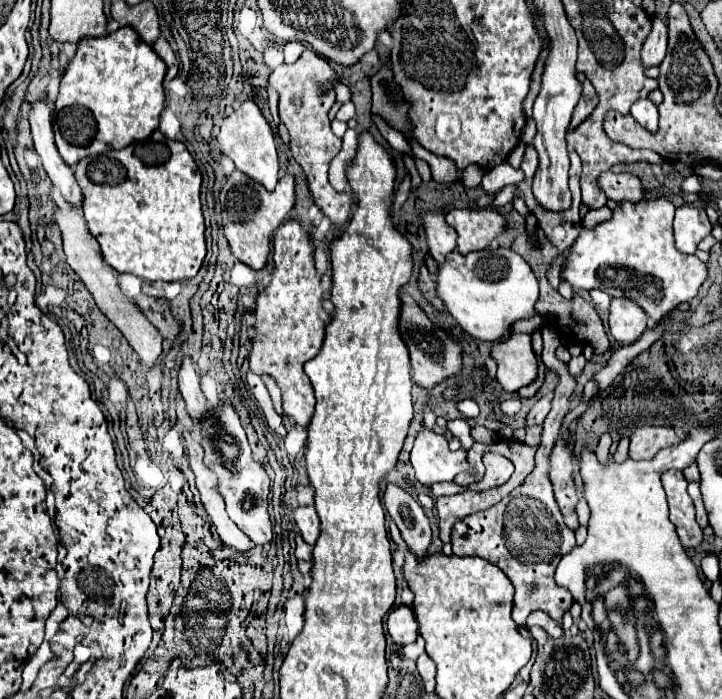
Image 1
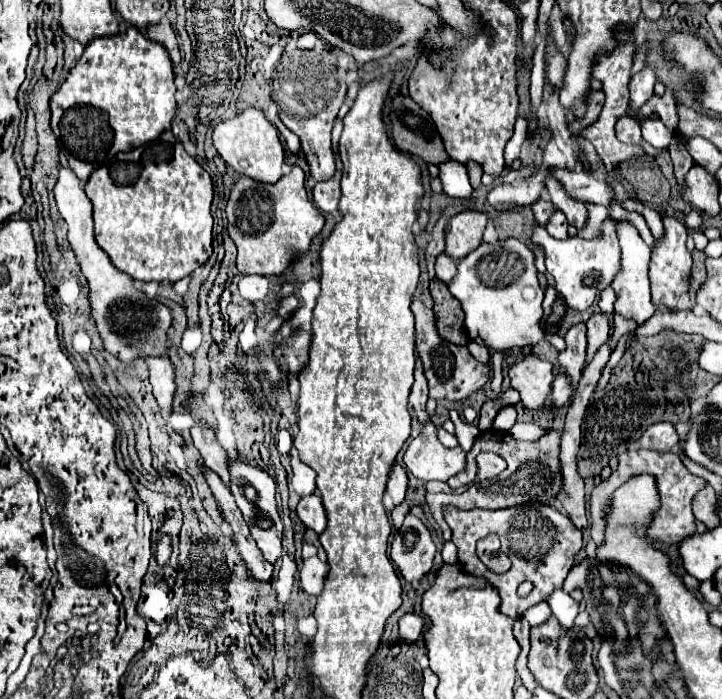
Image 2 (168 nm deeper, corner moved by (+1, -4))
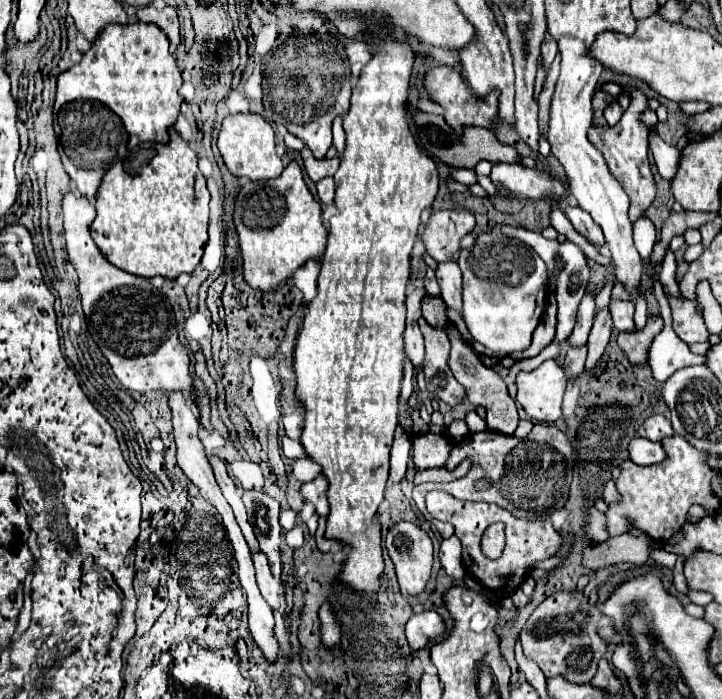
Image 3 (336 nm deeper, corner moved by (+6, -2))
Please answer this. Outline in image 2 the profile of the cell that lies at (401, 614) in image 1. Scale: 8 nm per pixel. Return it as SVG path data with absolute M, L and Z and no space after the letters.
M406 613L400 621L398 621L398 637L406 643L414 643L420 637L420 631L424 627L424 619L414 615L414 613Z

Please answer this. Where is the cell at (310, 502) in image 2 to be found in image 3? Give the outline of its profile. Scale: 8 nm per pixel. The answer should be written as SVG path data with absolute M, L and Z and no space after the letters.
M319 475L319 477L315 477L313 481L309 481L309 483L305 483L305 485L301 487L303 499L315 503L315 509L317 509L319 515L327 515L327 513L329 513L327 489L329 489L329 483L325 481L325 475Z

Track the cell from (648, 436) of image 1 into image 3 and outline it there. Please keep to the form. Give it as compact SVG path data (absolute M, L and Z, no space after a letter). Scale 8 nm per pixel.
M649 415L639 427L639 435L649 441L661 441L663 437L673 435L671 421L667 421L665 415Z

